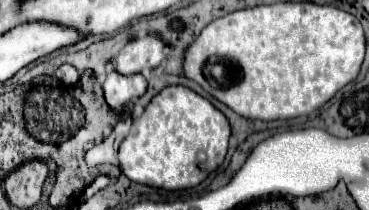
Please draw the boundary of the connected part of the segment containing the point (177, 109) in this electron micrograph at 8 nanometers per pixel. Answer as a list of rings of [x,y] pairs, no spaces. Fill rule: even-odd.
[[[168,86],[156,94],[144,114],[134,120],[130,134],[118,150],[120,168],[132,182],[152,188],[194,188],[224,162],[228,138],[230,126],[220,110],[184,86]]]

